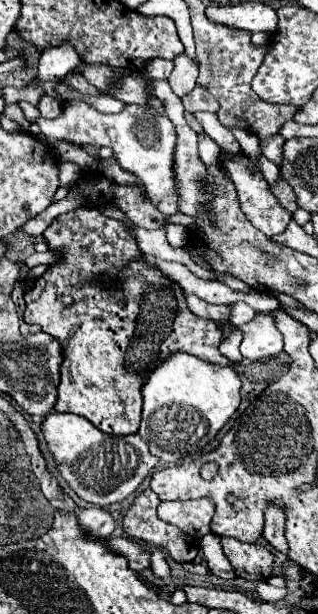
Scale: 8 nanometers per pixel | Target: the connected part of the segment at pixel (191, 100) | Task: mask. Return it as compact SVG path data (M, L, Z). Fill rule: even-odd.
M196 85L192 89L192 93L188 93L184 99L182 99L186 111L210 111L210 113L216 113L218 111L218 101L202 87L202 85Z

